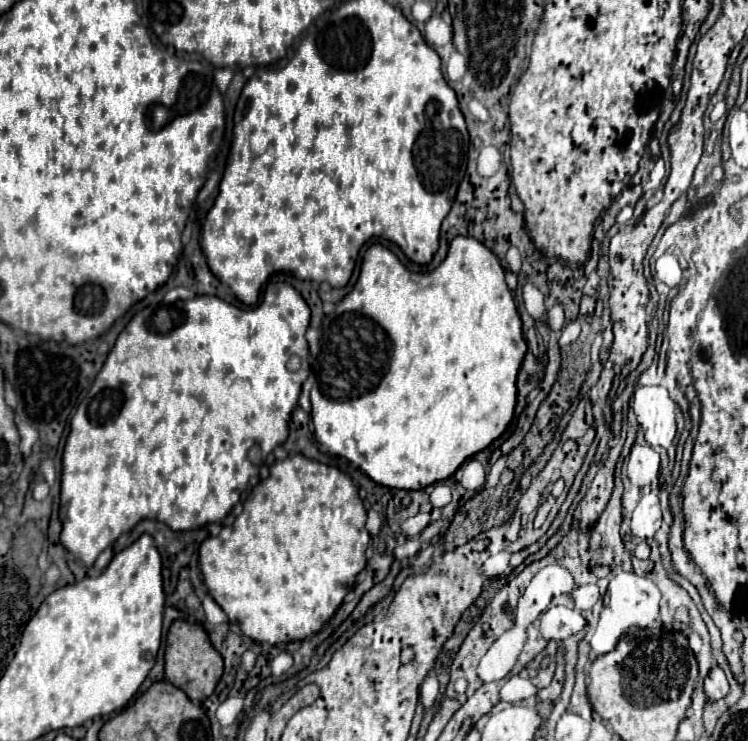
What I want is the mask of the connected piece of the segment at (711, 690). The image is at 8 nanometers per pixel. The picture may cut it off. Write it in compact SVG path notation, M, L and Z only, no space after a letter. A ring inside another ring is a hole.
M713 665L709 675L705 677L703 681L703 689L705 689L705 695L707 699L711 701L717 701L717 699L723 699L727 693L729 693L729 683L727 683L727 677L723 673L723 669L719 665Z

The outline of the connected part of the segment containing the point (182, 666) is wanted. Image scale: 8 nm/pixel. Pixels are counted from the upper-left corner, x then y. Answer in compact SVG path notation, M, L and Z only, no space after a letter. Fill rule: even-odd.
M185 619L173 621L165 639L165 679L187 693L191 701L205 701L223 675L223 659L213 649L205 629L199 623L189 623Z

